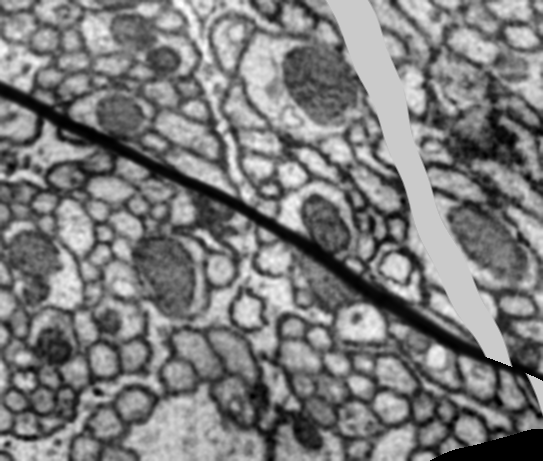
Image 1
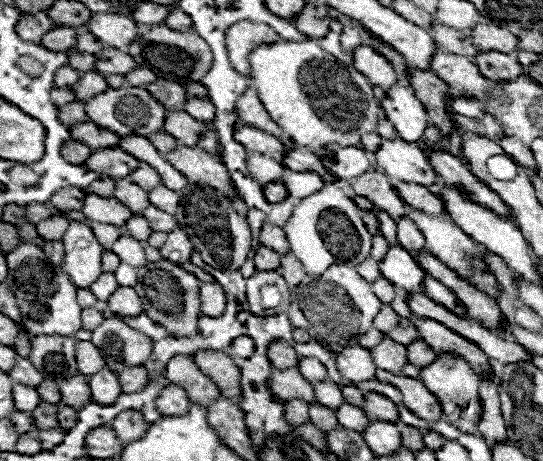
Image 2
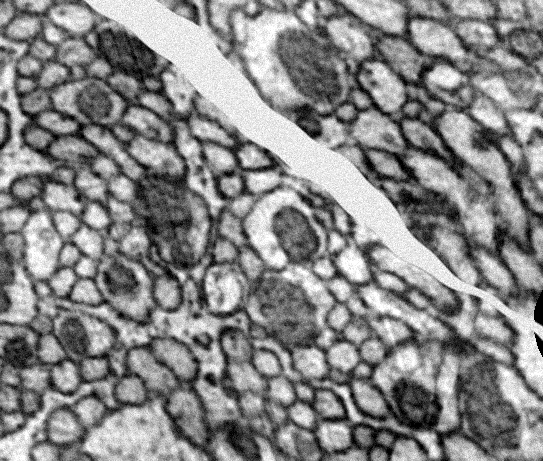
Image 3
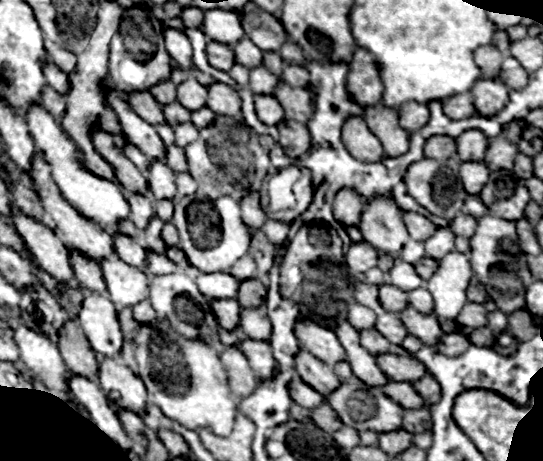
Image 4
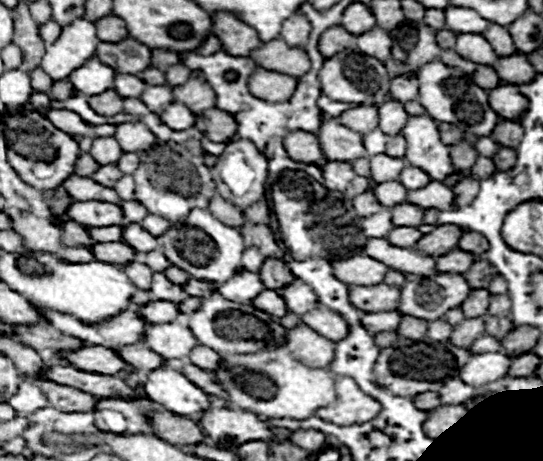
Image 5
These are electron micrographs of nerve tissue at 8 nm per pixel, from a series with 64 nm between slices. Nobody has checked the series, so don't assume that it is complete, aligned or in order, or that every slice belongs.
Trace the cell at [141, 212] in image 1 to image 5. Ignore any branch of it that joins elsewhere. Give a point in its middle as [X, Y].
[392, 193]

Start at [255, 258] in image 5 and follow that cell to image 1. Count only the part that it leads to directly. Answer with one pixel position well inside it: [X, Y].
[266, 208]

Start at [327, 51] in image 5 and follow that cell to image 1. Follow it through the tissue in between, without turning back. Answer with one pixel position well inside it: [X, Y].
[133, 356]

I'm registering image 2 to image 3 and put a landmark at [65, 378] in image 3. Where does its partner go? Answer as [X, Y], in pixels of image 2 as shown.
[102, 391]

